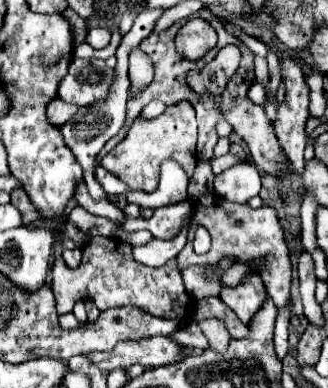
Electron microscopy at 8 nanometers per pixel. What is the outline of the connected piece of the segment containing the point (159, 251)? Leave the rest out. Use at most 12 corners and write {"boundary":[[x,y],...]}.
{"boundary":[[193,213],[171,241],[151,239],[133,245],[133,259],[161,267],[187,243]]}

